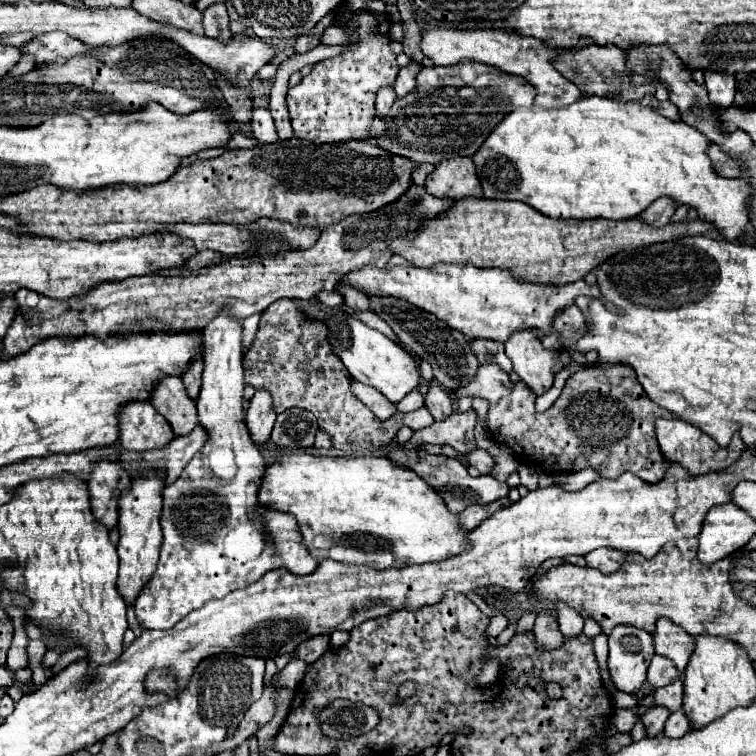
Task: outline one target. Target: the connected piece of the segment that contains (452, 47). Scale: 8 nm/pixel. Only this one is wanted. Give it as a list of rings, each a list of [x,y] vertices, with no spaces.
[[[426,28],[422,32],[420,48],[436,66],[454,66],[462,60],[474,60],[474,62],[494,66],[506,74],[520,76],[536,88],[536,98],[534,98],[536,106],[544,106],[544,108],[568,106],[574,100],[578,100],[578,96],[582,96],[582,90],[578,90],[578,86],[572,80],[564,78],[554,68],[554,60],[558,56],[556,50],[542,46],[542,42],[536,38],[526,38],[526,36],[512,34],[508,30],[490,30],[490,28],[476,28],[476,30]]]

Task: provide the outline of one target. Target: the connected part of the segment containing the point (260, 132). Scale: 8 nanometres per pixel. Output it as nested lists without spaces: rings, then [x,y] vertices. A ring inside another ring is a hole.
[[[254,108],[250,126],[252,126],[252,136],[262,144],[270,144],[270,142],[278,140],[274,120],[272,120],[268,108]]]

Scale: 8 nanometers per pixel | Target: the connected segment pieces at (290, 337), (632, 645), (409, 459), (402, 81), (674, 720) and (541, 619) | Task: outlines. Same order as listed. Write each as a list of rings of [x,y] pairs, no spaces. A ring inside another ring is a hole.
[[[276,300],[262,312],[258,334],[244,356],[246,384],[266,388],[274,398],[274,410],[284,412],[292,406],[310,410],[322,430],[332,438],[332,446],[344,454],[362,454],[390,444],[402,426],[422,430],[434,424],[428,408],[414,412],[396,412],[390,420],[380,422],[368,406],[364,406],[350,390],[352,376],[344,364],[332,354],[326,338],[324,322],[310,322],[294,300]],[[324,412],[324,416],[320,416]]]
[[[616,626],[608,636],[608,670],[622,692],[636,692],[646,682],[648,662],[654,656],[652,636],[636,626]]]
[[[394,444],[390,446],[388,450],[388,458],[392,460],[392,464],[398,464],[398,466],[404,466],[412,472],[416,472],[428,486],[432,486],[444,500],[446,508],[452,512],[452,514],[460,514],[462,510],[466,510],[468,506],[474,506],[474,504],[490,504],[502,496],[508,496],[508,486],[506,482],[500,482],[492,476],[478,476],[478,478],[472,478],[466,470],[466,466],[458,460],[458,458],[448,458],[448,456],[432,456],[428,454],[424,448],[412,448],[412,450],[406,450],[404,446],[400,444]]]
[[[412,62],[406,68],[400,68],[400,74],[398,74],[396,84],[394,84],[394,90],[396,90],[398,98],[404,98],[406,94],[416,90],[416,74],[418,72],[420,72],[420,64],[418,62]]]
[[[684,710],[672,712],[670,718],[668,718],[668,722],[666,722],[666,726],[664,726],[664,732],[666,732],[666,736],[670,736],[670,738],[680,738],[680,736],[684,736],[688,730],[692,730],[692,724],[690,724],[690,720],[686,718]]]
[[[540,610],[538,616],[536,616],[534,636],[536,636],[536,644],[538,644],[542,650],[552,650],[552,648],[560,646],[562,640],[564,640],[562,632],[558,630],[556,616],[550,614],[550,612],[546,612],[546,610]]]

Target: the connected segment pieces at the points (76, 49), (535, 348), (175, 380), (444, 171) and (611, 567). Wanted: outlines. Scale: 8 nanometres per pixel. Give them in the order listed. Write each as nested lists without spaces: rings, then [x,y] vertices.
[[[46,32],[34,36],[28,44],[20,48],[22,56],[32,56],[36,66],[54,62],[56,58],[72,58],[76,54],[94,54],[94,48],[64,34],[64,32]]]
[[[518,330],[506,340],[506,356],[514,364],[514,372],[536,394],[550,390],[554,380],[554,354],[540,346],[534,330]]]
[[[164,376],[162,380],[158,380],[154,390],[150,392],[150,404],[168,420],[174,434],[188,434],[188,432],[192,432],[192,426],[198,424],[194,400],[186,394],[186,388],[178,376]]]
[[[454,156],[444,158],[434,164],[434,170],[428,174],[426,180],[428,192],[436,194],[438,198],[466,198],[466,196],[482,196],[480,182],[476,178],[476,168],[472,158]]]
[[[612,548],[592,550],[592,552],[588,552],[584,558],[586,558],[586,564],[588,564],[590,568],[600,570],[602,574],[612,574],[612,572],[616,572],[618,566],[622,566],[622,560],[624,560],[624,556],[622,556],[618,550],[612,550]]]

